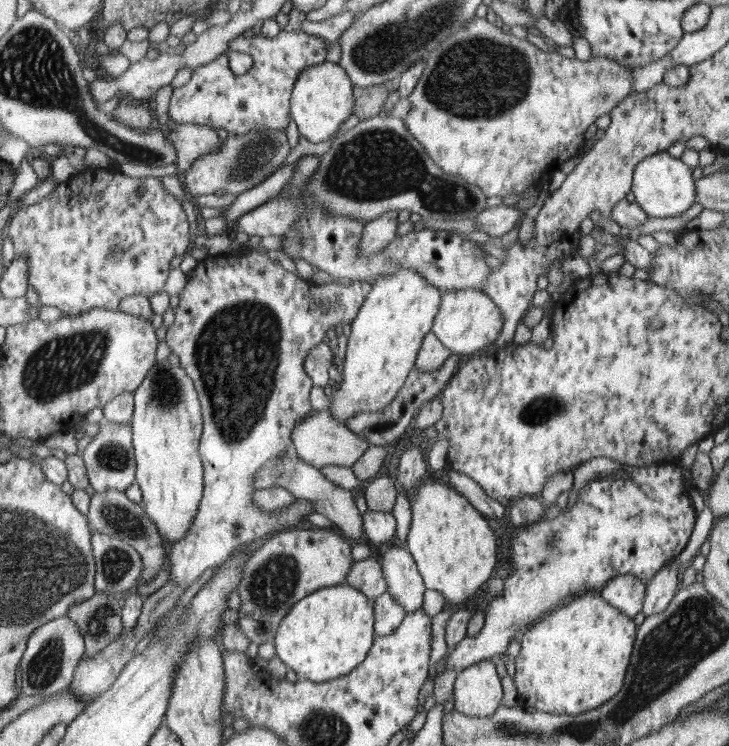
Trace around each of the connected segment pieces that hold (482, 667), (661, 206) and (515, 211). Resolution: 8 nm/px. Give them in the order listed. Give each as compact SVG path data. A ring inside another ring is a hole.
M492 660L478 662L457 673L453 688L454 712L488 718L500 706L502 686Z
M667 151L658 152L644 158L636 165L633 173L632 191L635 201L648 216L668 218L684 214L692 204L696 204L696 171L686 166Z
M502 204L486 208L472 219L480 232L499 238L517 224L520 226L525 216L526 212L519 210L517 206Z

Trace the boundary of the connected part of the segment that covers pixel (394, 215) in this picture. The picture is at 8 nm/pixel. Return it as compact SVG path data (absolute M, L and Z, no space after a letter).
M390 210L374 221L365 223L361 238L361 254L358 255L374 257L392 243L398 230L398 213L396 210Z

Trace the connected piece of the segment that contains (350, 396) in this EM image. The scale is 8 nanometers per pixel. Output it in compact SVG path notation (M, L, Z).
M410 268L382 276L372 282L372 286L368 299L350 324L342 380L333 386L332 400L327 408L330 416L344 425L356 414L386 408L396 398L416 365L417 354L425 336L433 328L444 295L442 290L426 282L422 274Z

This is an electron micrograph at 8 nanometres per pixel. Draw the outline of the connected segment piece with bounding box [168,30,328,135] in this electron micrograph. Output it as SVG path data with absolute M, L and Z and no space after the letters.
M281 30L273 38L266 38L260 33L250 36L250 38L238 35L235 40L229 43L229 47L231 51L250 55L254 61L252 69L242 76L235 76L229 68L229 58L226 54L218 56L209 64L194 68L191 80L180 88L174 88L168 116L177 124L208 126L215 131L220 128L220 130L226 130L228 134L242 135L253 130L280 130L280 132L284 132L290 126L293 87L305 69L326 62L328 48L325 40L318 35L310 35L302 31Z

